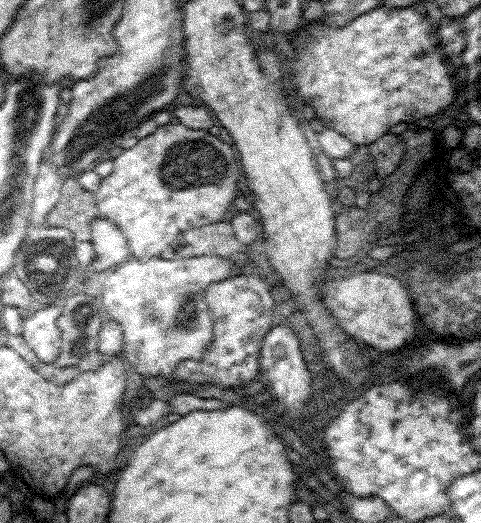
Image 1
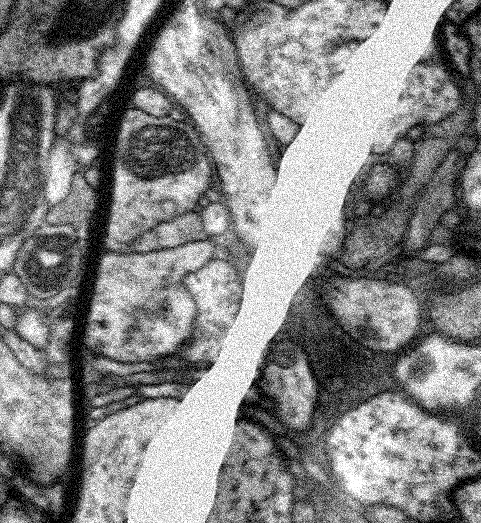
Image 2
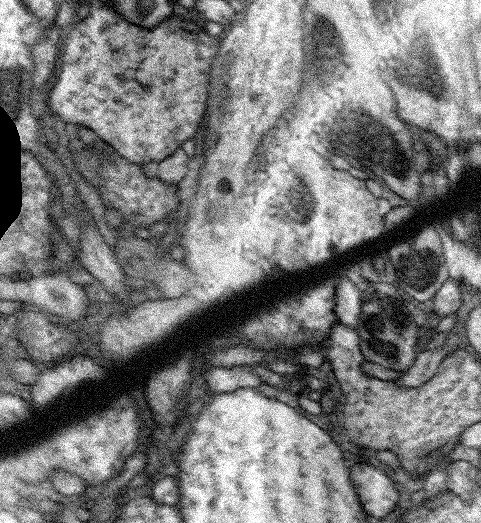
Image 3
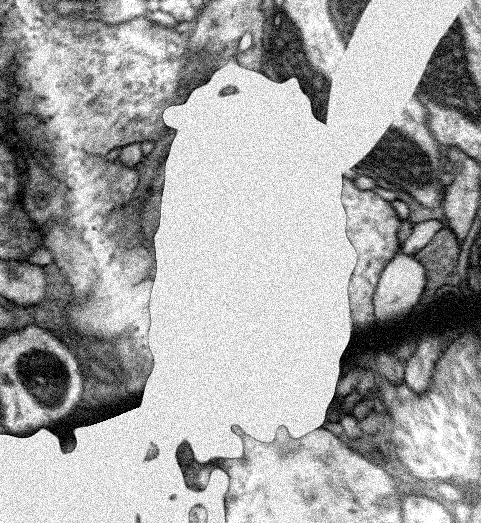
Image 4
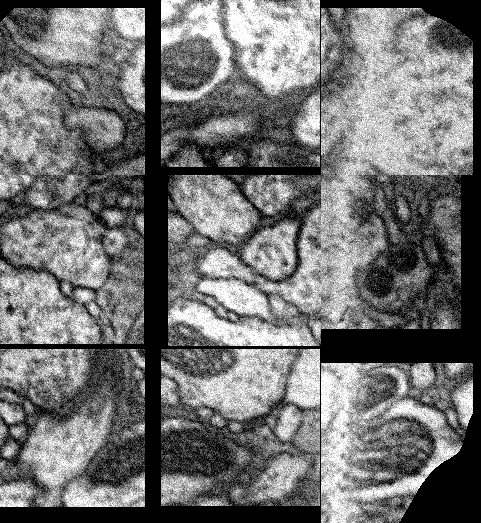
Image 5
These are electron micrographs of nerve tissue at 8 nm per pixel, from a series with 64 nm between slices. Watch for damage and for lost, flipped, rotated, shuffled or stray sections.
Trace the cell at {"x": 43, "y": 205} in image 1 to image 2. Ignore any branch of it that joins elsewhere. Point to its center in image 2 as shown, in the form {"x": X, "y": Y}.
{"x": 57, "y": 184}

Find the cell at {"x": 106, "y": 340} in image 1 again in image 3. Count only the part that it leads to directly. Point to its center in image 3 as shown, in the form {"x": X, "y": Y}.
{"x": 346, "y": 300}

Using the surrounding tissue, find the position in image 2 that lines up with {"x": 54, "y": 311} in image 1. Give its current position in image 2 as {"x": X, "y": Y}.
{"x": 48, "y": 304}

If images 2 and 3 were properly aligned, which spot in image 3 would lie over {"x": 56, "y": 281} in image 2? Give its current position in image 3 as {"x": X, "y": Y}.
{"x": 408, "y": 279}

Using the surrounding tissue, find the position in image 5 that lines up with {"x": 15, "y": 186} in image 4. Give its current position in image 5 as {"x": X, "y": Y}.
{"x": 25, "y": 177}

